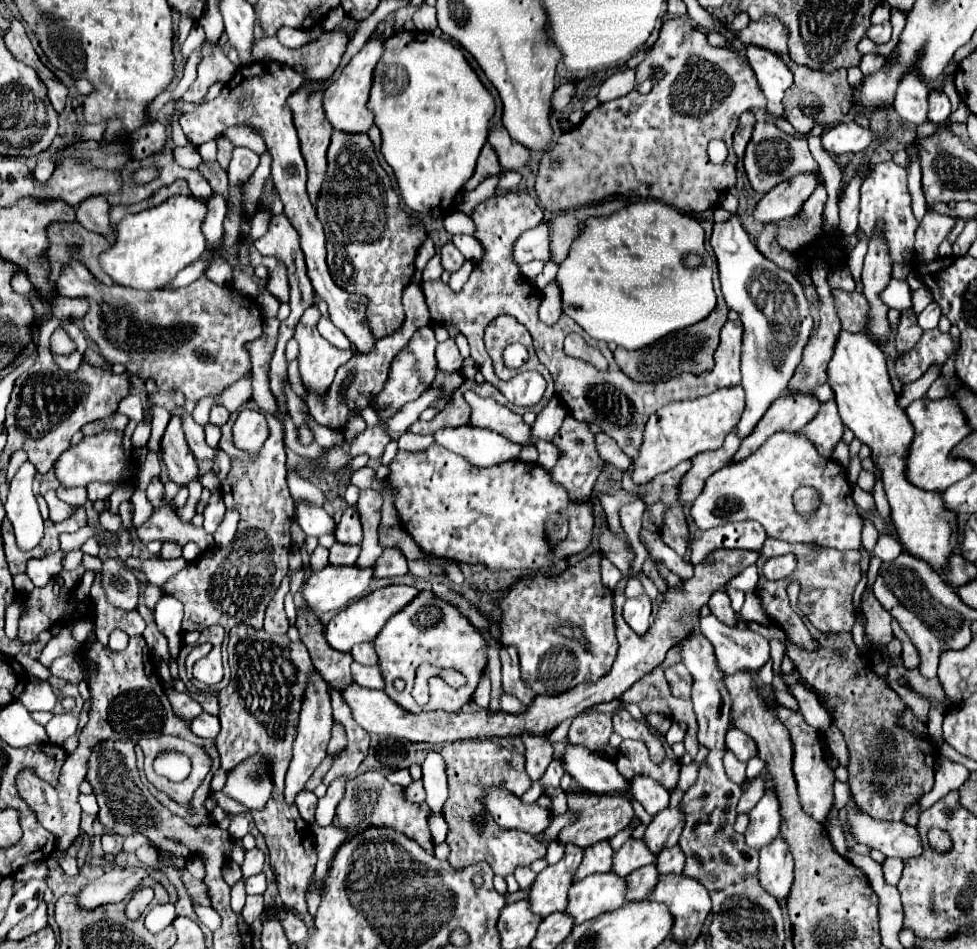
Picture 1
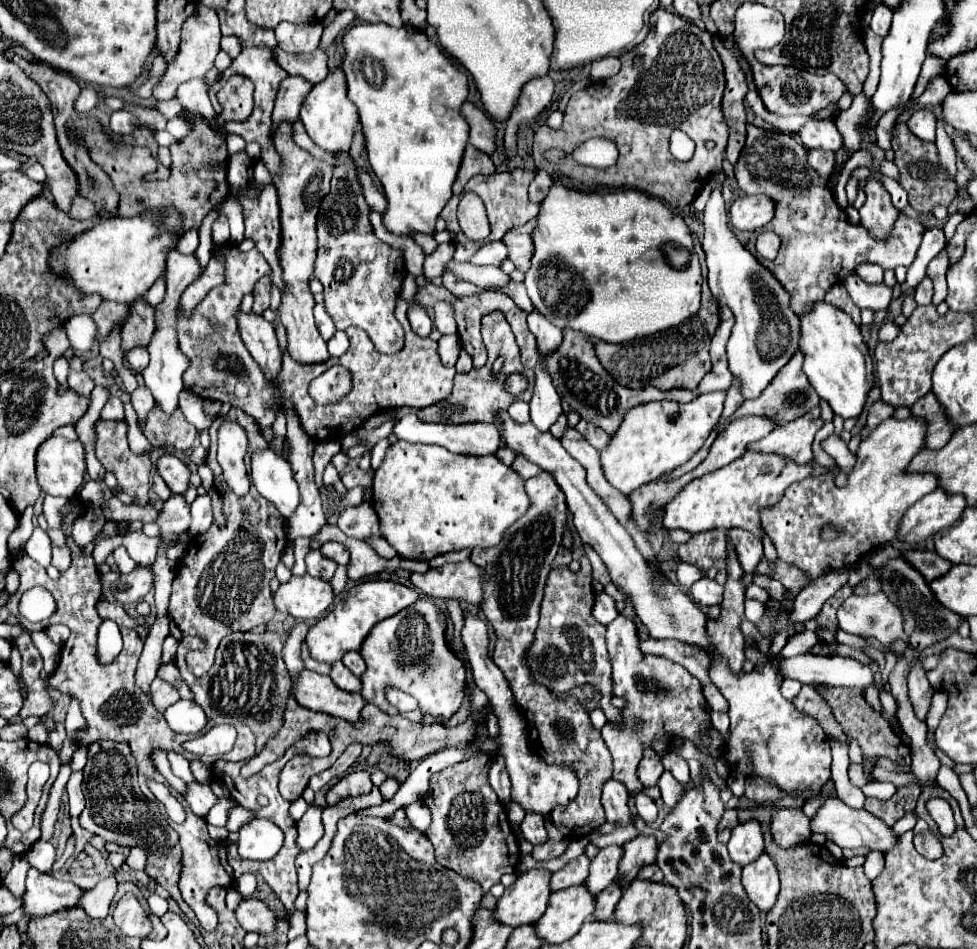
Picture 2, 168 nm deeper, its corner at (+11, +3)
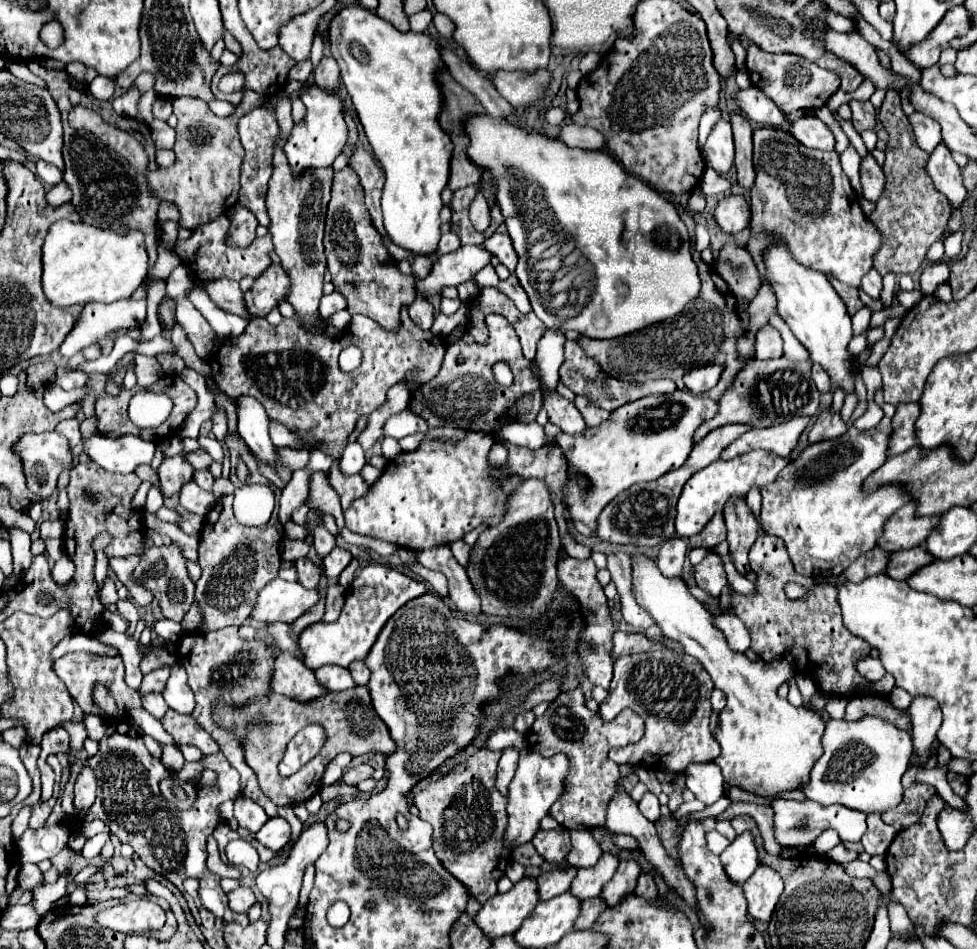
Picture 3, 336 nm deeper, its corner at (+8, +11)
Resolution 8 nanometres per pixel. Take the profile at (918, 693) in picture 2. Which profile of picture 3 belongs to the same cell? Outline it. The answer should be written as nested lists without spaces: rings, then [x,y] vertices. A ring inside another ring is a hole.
[[[914,696],[910,704],[910,720],[912,720],[912,740],[914,740],[914,752],[920,756],[920,764],[926,762],[932,742],[936,740],[936,732],[942,724],[940,706],[936,706],[936,698],[924,698]]]

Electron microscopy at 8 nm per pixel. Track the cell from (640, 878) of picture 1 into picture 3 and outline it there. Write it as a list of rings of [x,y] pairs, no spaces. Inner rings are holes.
[[[588,898],[582,902],[582,912],[580,912],[580,918],[576,920],[574,928],[576,930],[586,930],[586,928],[592,928],[592,924],[596,922],[596,918],[606,910],[604,906],[604,900],[602,898]]]

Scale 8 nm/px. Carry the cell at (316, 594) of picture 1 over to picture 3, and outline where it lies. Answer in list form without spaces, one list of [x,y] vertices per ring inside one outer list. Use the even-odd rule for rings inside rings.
[[[274,578],[272,582],[268,582],[268,586],[260,590],[252,618],[264,624],[272,624],[278,620],[292,624],[318,600],[320,600],[320,594],[316,588],[306,590],[300,582]]]

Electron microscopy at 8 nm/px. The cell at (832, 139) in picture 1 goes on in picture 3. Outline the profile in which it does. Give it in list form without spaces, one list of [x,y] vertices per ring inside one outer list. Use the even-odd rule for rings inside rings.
[[[814,114],[802,116],[790,126],[792,136],[802,142],[806,148],[818,148],[818,150],[834,150],[834,134],[832,130]]]

